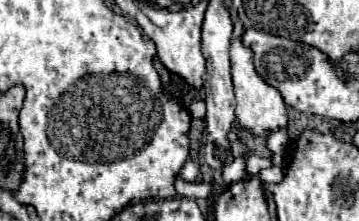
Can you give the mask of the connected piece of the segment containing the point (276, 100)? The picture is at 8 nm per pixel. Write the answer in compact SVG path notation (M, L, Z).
M232 39L230 45L230 61L232 61L232 79L234 79L234 93L236 93L236 117L242 127L250 129L254 135L268 135L286 127L288 111L286 103L280 97L278 89L270 87L254 69L254 53L248 49L242 39Z

